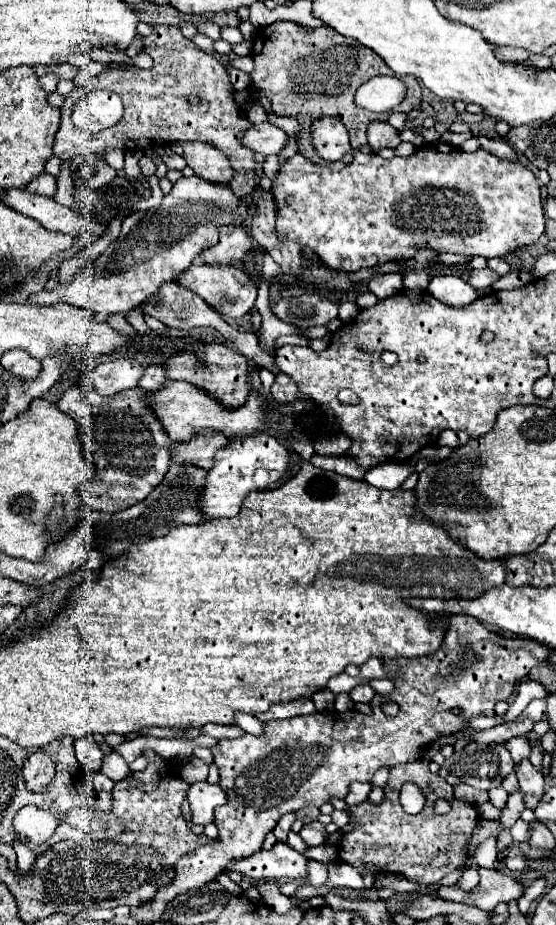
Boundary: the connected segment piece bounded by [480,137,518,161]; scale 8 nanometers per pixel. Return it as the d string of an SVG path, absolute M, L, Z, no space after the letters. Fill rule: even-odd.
M480 137L480 147L484 149L488 149L488 151L492 151L492 155L496 155L496 157L508 157L510 161L516 161L518 159L518 155L516 155L516 151L506 143L506 141L494 141L494 139L488 139L488 137Z

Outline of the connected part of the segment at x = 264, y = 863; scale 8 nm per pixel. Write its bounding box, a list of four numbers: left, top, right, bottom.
[228,843,308,881]

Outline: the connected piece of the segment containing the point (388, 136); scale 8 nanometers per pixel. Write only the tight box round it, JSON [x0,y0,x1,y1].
[368,121,400,151]

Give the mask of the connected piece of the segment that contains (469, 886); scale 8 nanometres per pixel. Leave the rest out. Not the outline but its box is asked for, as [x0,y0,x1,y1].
[456,869,478,893]

